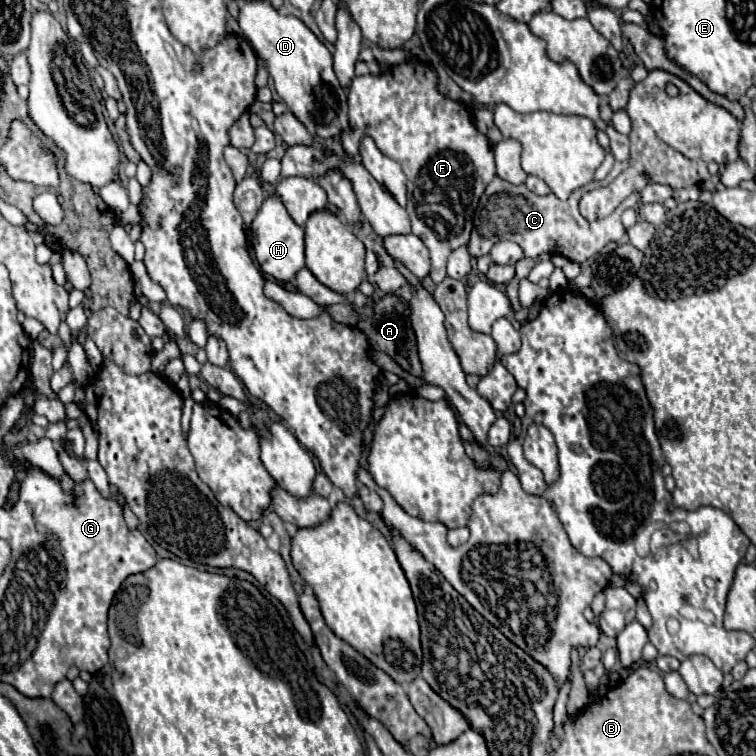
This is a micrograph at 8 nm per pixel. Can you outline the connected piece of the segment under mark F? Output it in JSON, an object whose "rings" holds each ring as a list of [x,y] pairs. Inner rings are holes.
{"rings":[[[406,62],[396,66],[396,74],[390,72],[380,76],[356,76],[348,90],[348,124],[350,134],[342,132],[340,136],[346,154],[358,154],[358,144],[362,136],[368,134],[370,138],[374,138],[380,152],[402,166],[402,172],[408,178],[406,212],[412,220],[412,234],[420,236],[420,240],[426,244],[432,260],[430,278],[434,280],[434,284],[440,284],[446,278],[446,260],[450,252],[460,246],[468,246],[470,232],[474,228],[472,218],[476,212],[476,204],[484,188],[496,176],[494,154],[488,140],[474,128],[472,116],[462,104],[438,92],[434,68],[420,62]]]}

